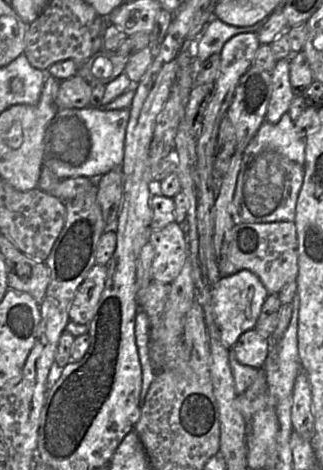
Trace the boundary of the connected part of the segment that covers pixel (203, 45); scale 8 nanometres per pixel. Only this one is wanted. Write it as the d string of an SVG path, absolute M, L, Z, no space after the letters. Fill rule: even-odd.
M213 17L194 44L192 59L197 59L200 63L203 63L211 55L220 54L225 43L234 36L244 33L257 33L266 20L263 19L252 26L235 27Z

